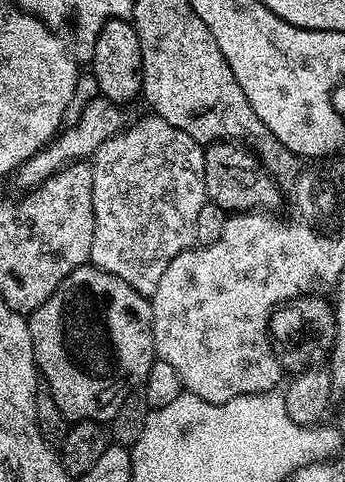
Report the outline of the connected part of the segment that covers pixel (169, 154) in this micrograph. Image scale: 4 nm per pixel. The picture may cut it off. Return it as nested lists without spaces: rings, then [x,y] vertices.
[[[148,115],[142,121],[126,124],[121,132],[107,139],[91,158],[93,170],[93,238],[89,261],[97,269],[123,279],[135,291],[152,298],[167,263],[185,249],[194,248],[195,219],[207,204],[201,168],[205,162],[202,142],[191,139],[187,131],[171,127],[167,119]]]

